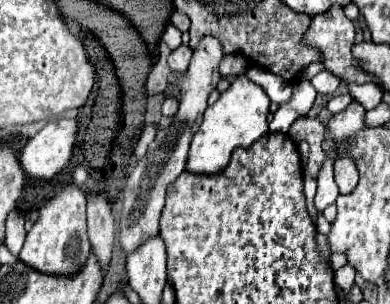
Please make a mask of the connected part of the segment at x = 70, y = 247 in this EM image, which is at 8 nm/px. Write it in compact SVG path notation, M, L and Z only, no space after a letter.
M63 184L39 208L39 218L27 232L19 258L31 268L47 274L71 274L83 266L89 256L89 238L85 226L85 192L77 184Z

